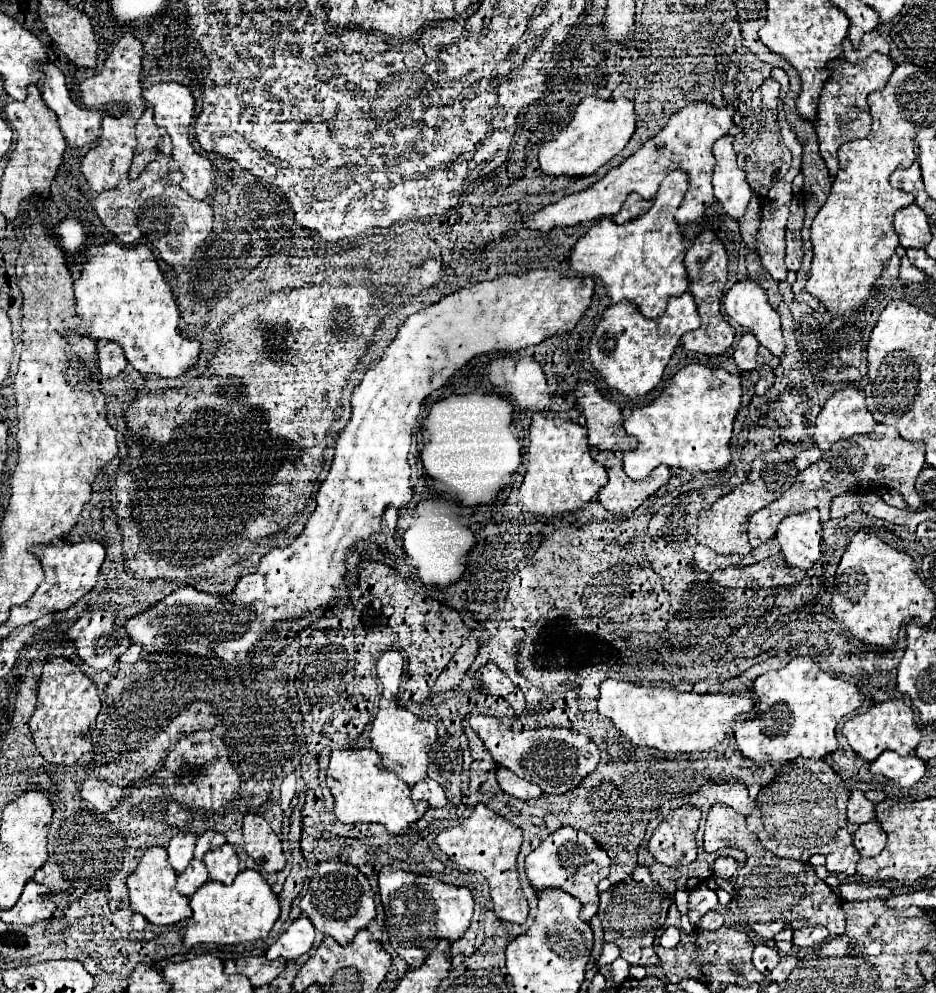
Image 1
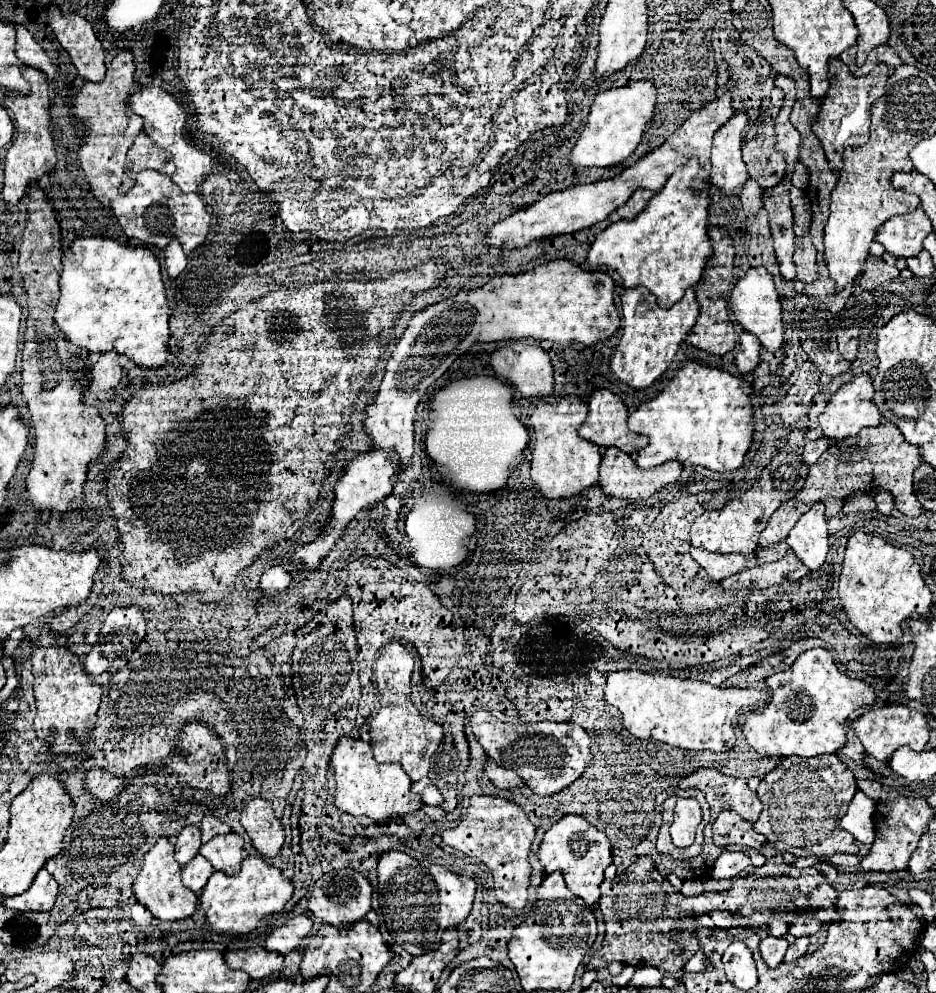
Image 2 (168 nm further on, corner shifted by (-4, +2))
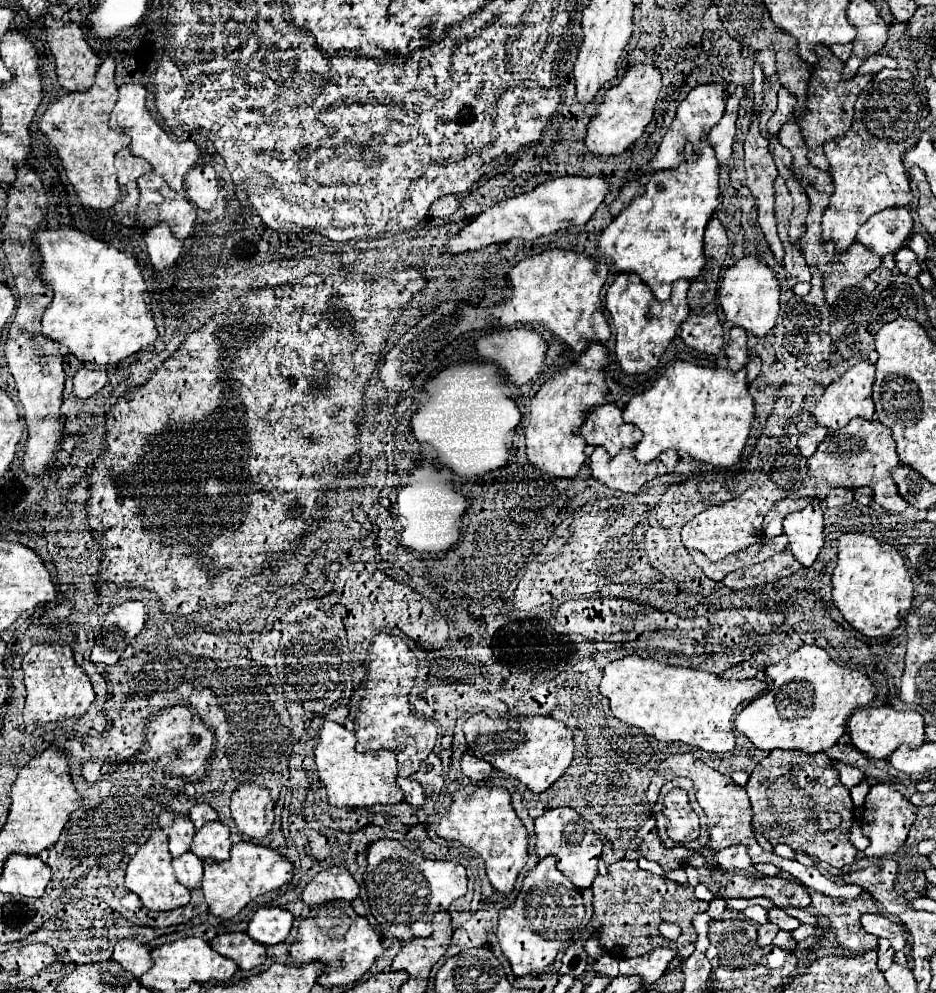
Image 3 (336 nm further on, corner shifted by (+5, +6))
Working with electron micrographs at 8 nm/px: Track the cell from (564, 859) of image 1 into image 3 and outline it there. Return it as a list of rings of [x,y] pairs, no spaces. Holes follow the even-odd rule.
[[[567,806],[551,808],[535,820],[535,836],[537,836],[535,850],[537,850],[539,858],[555,856],[557,868],[565,876],[569,876],[571,882],[579,890],[585,890],[591,886],[593,878],[597,876],[597,860],[601,858],[601,850],[603,850],[603,842],[599,840],[591,822],[587,822],[579,812],[575,812]]]

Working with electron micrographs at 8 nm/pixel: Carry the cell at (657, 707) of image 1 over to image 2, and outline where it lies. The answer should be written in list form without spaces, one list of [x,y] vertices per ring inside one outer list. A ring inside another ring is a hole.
[[[620,670],[608,674],[604,699],[608,705],[622,712],[624,727],[632,736],[640,738],[634,740],[650,744],[652,750],[673,750],[673,747],[678,747],[684,750],[728,752],[736,748],[738,740],[748,744],[737,727],[738,712],[740,708],[758,707],[758,703],[762,703],[760,693],[752,688],[718,688],[708,682],[646,674],[640,670]]]

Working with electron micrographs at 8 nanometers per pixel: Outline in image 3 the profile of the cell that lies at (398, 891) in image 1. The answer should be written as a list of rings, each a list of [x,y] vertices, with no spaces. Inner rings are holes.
[[[381,838],[371,844],[367,860],[369,864],[363,874],[363,882],[371,914],[385,932],[393,934],[397,940],[403,942],[429,938],[431,918],[437,912],[447,910],[453,900],[465,896],[467,892],[467,876],[461,864],[423,858],[391,838]]]

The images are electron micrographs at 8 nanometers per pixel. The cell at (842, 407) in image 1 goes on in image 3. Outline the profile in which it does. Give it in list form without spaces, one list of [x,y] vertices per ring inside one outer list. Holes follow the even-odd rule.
[[[861,362],[855,368],[847,370],[839,380],[835,380],[833,384],[829,384],[823,392],[823,396],[817,400],[815,406],[815,420],[819,426],[825,426],[829,430],[835,428],[843,428],[849,424],[849,420],[861,416],[865,420],[871,420],[875,408],[873,408],[873,400],[871,400],[871,386],[875,380],[875,366],[869,362]]]

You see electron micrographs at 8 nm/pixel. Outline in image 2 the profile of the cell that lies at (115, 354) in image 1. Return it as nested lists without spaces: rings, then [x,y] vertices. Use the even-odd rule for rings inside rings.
[[[116,352],[100,354],[100,360],[94,364],[94,368],[90,372],[88,392],[98,394],[98,392],[114,388],[120,382],[120,374],[122,374],[122,368],[118,362],[118,354]]]

